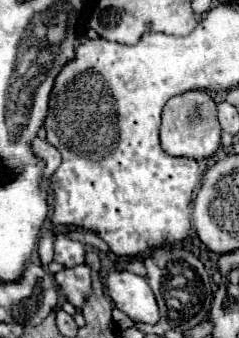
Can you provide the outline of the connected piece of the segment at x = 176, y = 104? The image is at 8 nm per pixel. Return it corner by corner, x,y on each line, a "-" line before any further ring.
187,91
167,101
161,123
161,147
171,157
207,159
217,153
217,149
221,147
221,125
217,121
217,105
207,91

